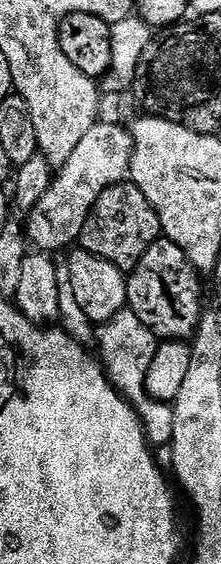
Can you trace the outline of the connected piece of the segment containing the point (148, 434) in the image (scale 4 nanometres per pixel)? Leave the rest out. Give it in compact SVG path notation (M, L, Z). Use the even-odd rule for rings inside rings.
M128 307L104 322L95 333L95 346L97 345L98 349L96 352L99 354L101 368L109 376L109 382L121 392L122 397L139 415L141 426L145 429L145 437L153 447L168 446L175 431L172 404L155 399L147 391L147 371L151 371L151 359L155 359L158 344L158 337L149 330L147 323L143 323L143 319L139 319L139 315L135 315L135 311Z

